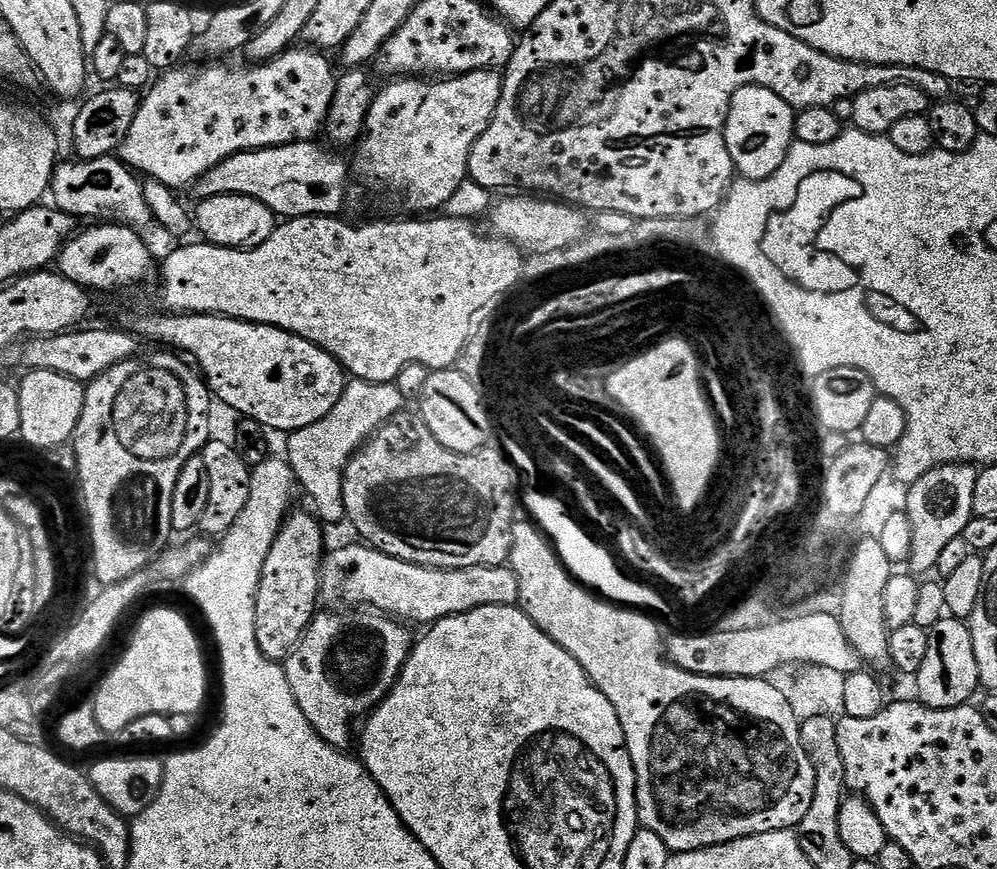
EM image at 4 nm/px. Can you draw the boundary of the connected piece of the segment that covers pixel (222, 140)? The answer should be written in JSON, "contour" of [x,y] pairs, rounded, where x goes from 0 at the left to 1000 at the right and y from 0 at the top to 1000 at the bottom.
{"contour":[[[294,53],[283,63],[275,66],[273,69],[266,69],[258,72],[253,78],[232,78],[231,75],[225,74],[229,71],[205,71],[202,78],[189,78],[190,76],[178,76],[172,81],[165,82],[164,87],[155,93],[143,107],[140,125],[134,136],[134,145],[130,145],[130,154],[126,154],[126,159],[120,165],[118,171],[119,183],[123,184],[129,193],[137,199],[143,200],[151,207],[157,207],[166,215],[174,219],[182,219],[181,216],[192,217],[197,208],[202,207],[208,198],[215,196],[217,191],[223,186],[227,186],[227,182],[231,182],[240,175],[247,173],[259,173],[260,170],[274,170],[275,168],[283,168],[284,166],[293,166],[296,161],[316,162],[317,155],[326,151],[329,132],[331,131],[331,122],[335,117],[337,108],[337,94],[339,83],[333,79],[333,74],[328,69],[324,59],[318,58],[312,53]]]}

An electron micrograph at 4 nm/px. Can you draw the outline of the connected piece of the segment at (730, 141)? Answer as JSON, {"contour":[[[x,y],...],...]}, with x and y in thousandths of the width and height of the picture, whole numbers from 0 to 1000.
{"contour":[[[759,97],[744,99],[730,119],[730,135],[726,146],[728,173],[739,199],[747,207],[772,205],[788,186],[788,177],[798,161],[798,130],[776,104]]]}

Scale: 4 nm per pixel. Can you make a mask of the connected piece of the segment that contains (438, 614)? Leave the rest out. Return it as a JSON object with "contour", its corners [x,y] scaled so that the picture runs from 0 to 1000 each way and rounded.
{"contour":[[[356,624],[357,626],[351,626],[343,631],[333,634],[326,641],[325,650],[322,654],[322,689],[327,693],[333,693],[335,695],[343,693],[345,695],[365,695],[361,697],[372,697],[376,703],[384,704],[393,711],[400,711],[402,715],[409,716],[408,713],[414,713],[417,718],[425,718],[424,720],[432,720],[437,717],[438,713],[445,713],[449,709],[458,709],[464,704],[470,704],[476,700],[482,700],[483,697],[508,697],[509,695],[517,696],[522,688],[522,675],[520,674],[520,665],[515,661],[513,652],[510,651],[471,651],[470,654],[424,654],[418,649],[412,649],[406,644],[400,644],[395,642],[391,638],[386,635],[380,635],[375,629],[372,629],[364,624]]]}

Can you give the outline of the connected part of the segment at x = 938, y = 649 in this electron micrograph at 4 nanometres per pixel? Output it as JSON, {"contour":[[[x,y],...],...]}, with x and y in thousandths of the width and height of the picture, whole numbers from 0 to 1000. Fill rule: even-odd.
{"contour":[[[948,709],[941,720],[931,724],[933,745],[925,771],[917,780],[917,787],[923,795],[922,809],[931,815],[966,815],[984,791],[981,776],[981,757],[977,757],[975,727],[970,717],[960,713],[958,709]]]}

